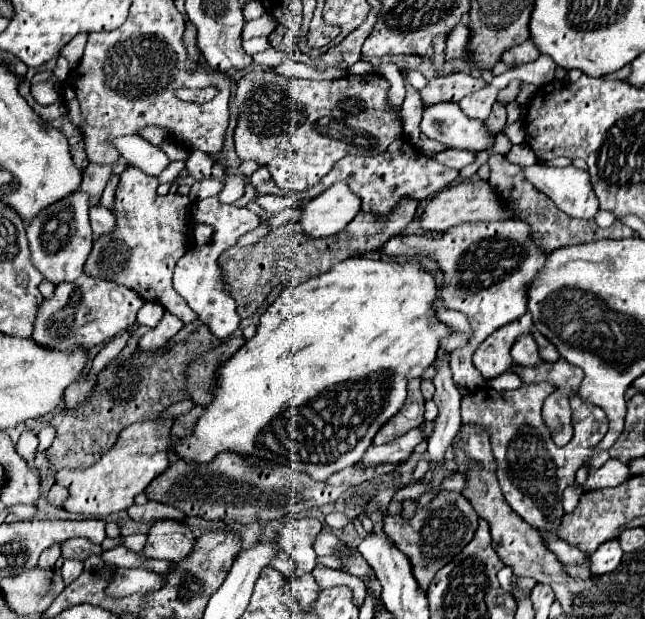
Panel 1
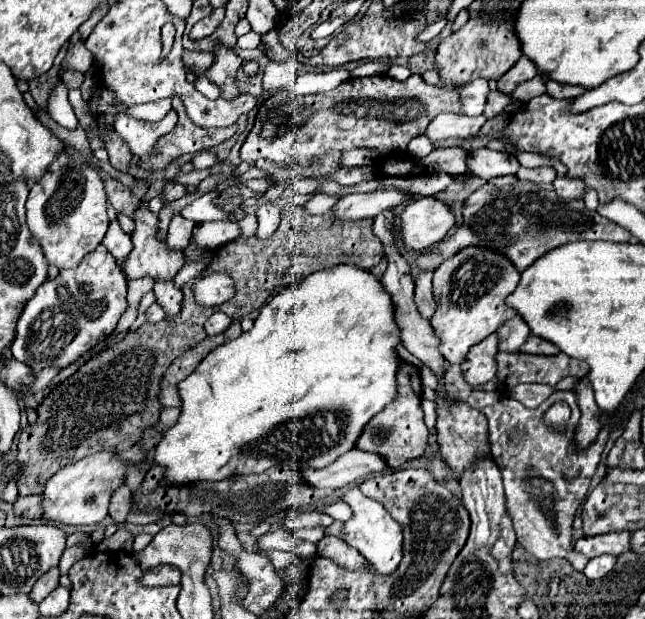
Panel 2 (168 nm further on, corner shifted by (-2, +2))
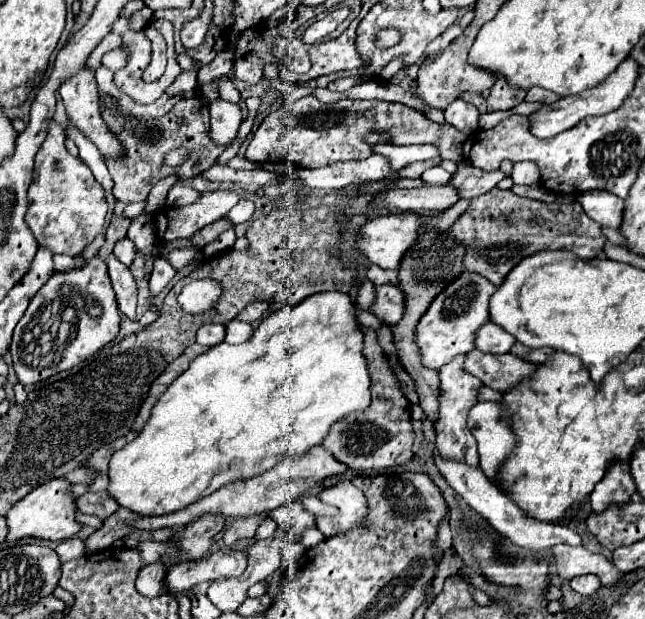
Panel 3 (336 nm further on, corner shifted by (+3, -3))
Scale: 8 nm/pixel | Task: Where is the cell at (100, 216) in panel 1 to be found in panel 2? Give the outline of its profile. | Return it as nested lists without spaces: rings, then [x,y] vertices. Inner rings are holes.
[[[110,221],[110,227],[108,227],[108,233],[102,241],[102,245],[108,247],[108,251],[114,255],[114,259],[118,263],[124,261],[124,257],[130,253],[132,249],[132,239],[128,233],[122,231],[122,227],[116,223],[116,221]]]

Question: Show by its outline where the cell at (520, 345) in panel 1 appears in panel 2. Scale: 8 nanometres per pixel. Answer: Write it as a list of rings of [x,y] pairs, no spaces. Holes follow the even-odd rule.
[[[520,315],[512,317],[510,321],[506,321],[496,333],[500,337],[500,351],[510,351],[510,353],[520,351],[520,347],[524,345],[524,341],[530,335],[528,325]]]

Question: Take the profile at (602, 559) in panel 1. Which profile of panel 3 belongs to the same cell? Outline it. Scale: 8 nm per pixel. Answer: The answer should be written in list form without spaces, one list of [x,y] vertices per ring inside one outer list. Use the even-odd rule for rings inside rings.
[[[587,574],[587,576],[577,576],[571,580],[571,588],[583,596],[589,596],[589,594],[595,594],[599,590],[599,578],[595,578],[593,574]]]

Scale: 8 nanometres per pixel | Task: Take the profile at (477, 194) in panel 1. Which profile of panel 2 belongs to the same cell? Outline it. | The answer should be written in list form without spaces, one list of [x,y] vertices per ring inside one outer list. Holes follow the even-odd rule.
[[[420,197],[402,211],[402,235],[408,249],[426,249],[438,243],[456,225],[450,205],[436,197]]]

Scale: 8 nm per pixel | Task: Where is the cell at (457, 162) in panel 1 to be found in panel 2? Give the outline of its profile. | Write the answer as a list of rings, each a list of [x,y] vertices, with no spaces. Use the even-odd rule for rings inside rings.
[[[476,149],[476,153],[468,153],[468,171],[482,177],[498,177],[498,175],[508,175],[516,173],[520,169],[518,157],[506,151],[494,151],[494,149]]]

